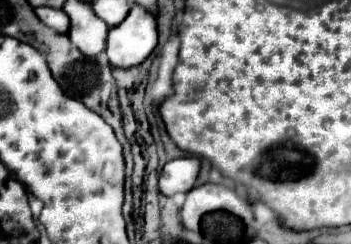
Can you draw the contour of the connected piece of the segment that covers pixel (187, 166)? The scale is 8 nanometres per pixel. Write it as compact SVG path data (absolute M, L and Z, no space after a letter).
M179 157L161 169L159 175L159 187L163 195L173 195L177 191L187 193L189 189L195 187L197 175L199 175L199 159L197 157Z

